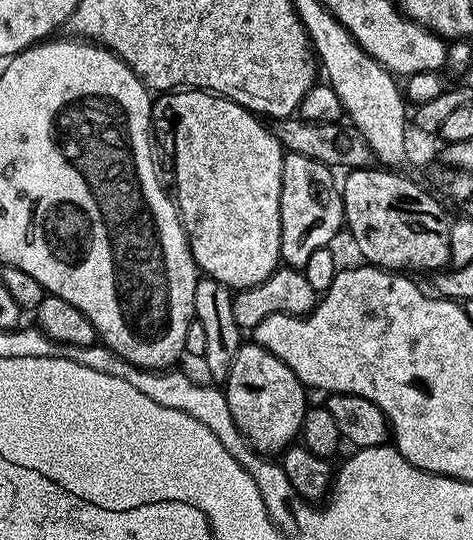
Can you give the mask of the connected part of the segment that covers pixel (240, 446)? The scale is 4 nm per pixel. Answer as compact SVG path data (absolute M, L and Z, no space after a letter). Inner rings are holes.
M136 367L135 373L139 373L139 375L129 375L123 379L131 383L137 391L143 392L143 395L155 402L156 405L177 409L188 417L196 419L197 422L203 423L223 443L223 447L235 455L235 459L238 459L240 465L247 470L249 453L253 447L238 431L237 424L231 417L230 408L227 406L225 394L218 386L210 385L211 387L209 387L195 383L189 376L179 372L179 369L145 370Z

